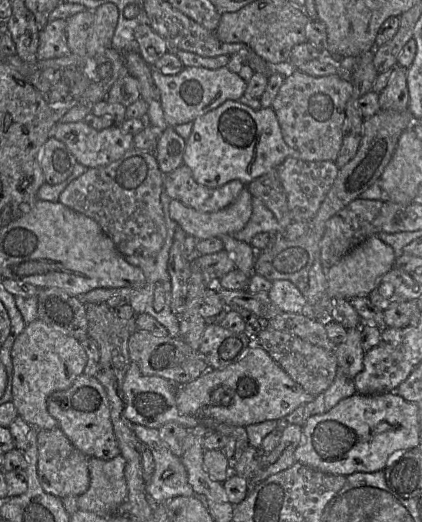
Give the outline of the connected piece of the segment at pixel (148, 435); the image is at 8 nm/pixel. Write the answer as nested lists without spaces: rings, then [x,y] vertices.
[[[133,425],[133,431],[140,442],[151,450],[154,458],[155,468],[146,484],[148,494],[159,503],[177,496],[195,496],[205,504],[205,497],[195,493],[190,485],[180,457],[161,439],[158,429]]]

